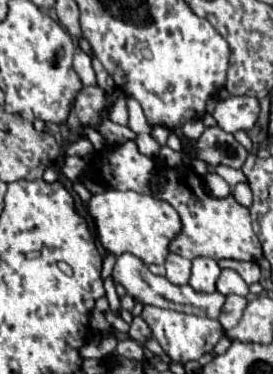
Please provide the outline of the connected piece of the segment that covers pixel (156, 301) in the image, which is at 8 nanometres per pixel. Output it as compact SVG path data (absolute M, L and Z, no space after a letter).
M124 253L120 257L116 257L116 265L112 271L112 279L114 283L120 283L126 293L130 297L134 297L136 301L140 301L142 305L154 305L154 307L162 307L162 309L172 309L172 311L180 311L180 313L192 313L192 315L206 315L206 317L218 317L226 297L218 291L214 293L198 293L196 289L192 289L190 285L172 285L170 281L166 281L166 277L160 275L152 275L148 271L148 267L134 255Z

